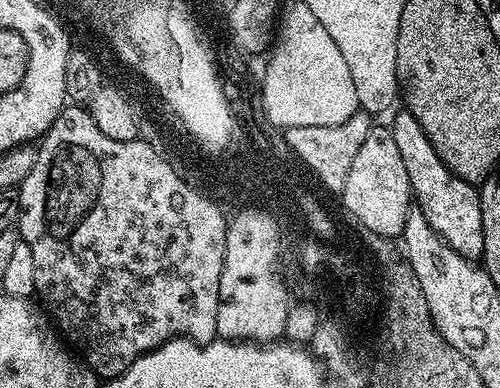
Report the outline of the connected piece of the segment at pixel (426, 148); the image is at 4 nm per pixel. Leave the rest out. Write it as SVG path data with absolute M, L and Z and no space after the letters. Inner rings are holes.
M401 112L390 129L394 136L394 144L398 144L398 153L402 156L402 164L406 168L406 176L410 180L412 197L415 205L426 216L430 228L438 232L438 236L454 252L463 258L479 259L484 253L482 244L482 208L480 207L480 191L473 183L462 180L434 152L434 144L422 132L418 120L407 112Z

